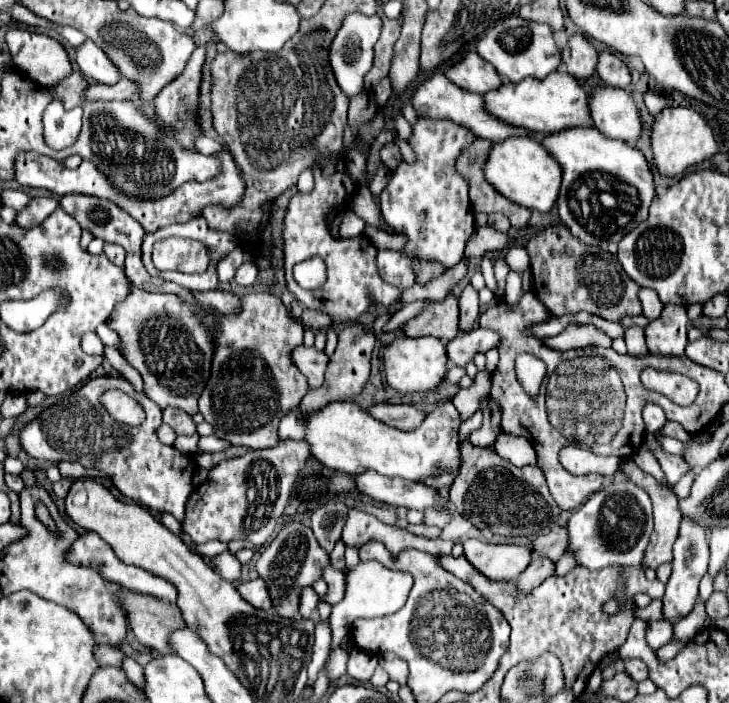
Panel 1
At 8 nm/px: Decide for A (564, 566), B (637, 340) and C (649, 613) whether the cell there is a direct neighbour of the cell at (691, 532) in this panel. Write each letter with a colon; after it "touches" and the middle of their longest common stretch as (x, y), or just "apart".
A: apart
B: apart
C: touches (662, 609)

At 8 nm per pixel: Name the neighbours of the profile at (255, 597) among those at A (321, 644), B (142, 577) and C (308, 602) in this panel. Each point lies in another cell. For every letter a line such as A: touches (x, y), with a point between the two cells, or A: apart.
A: apart
B: apart
C: apart

